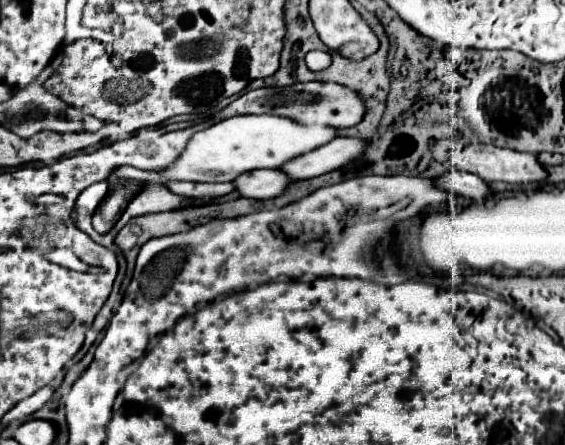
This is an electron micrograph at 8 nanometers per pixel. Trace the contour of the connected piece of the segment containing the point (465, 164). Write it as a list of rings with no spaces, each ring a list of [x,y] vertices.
[[[470,144],[462,148],[460,152],[452,154],[452,166],[458,172],[470,172],[480,176],[484,182],[512,182],[512,184],[528,184],[528,182],[538,182],[544,180],[548,174],[546,170],[538,164],[534,154],[526,152],[516,152],[516,150],[506,150],[498,148],[492,144]]]

